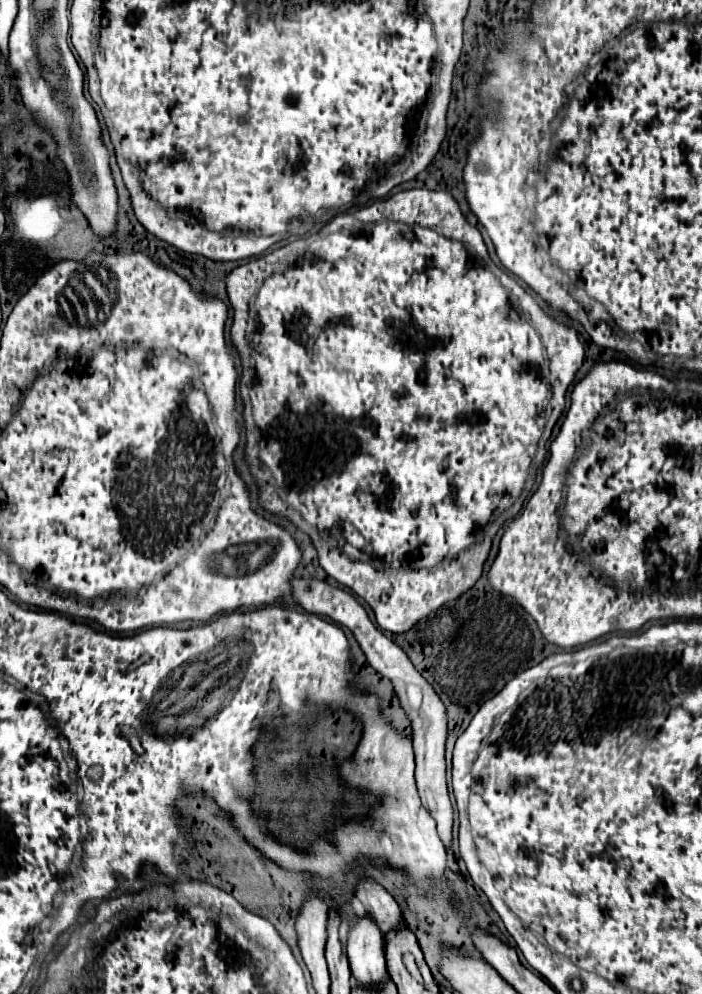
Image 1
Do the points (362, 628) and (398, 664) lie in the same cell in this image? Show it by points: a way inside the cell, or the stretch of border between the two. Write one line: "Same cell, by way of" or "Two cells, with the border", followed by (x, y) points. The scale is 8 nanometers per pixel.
Same cell, by way of (382, 641)

